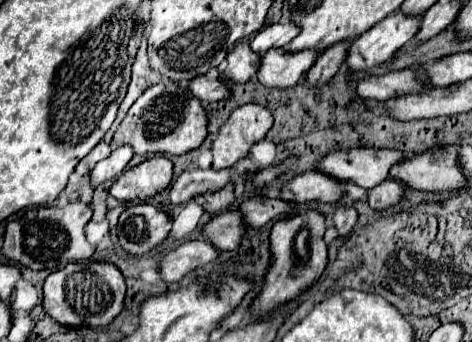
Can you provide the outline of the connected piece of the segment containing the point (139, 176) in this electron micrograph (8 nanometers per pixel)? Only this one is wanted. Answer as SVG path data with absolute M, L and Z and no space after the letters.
M157 156L141 162L135 168L125 170L117 182L111 186L111 196L121 202L149 200L161 194L173 180L173 162Z

